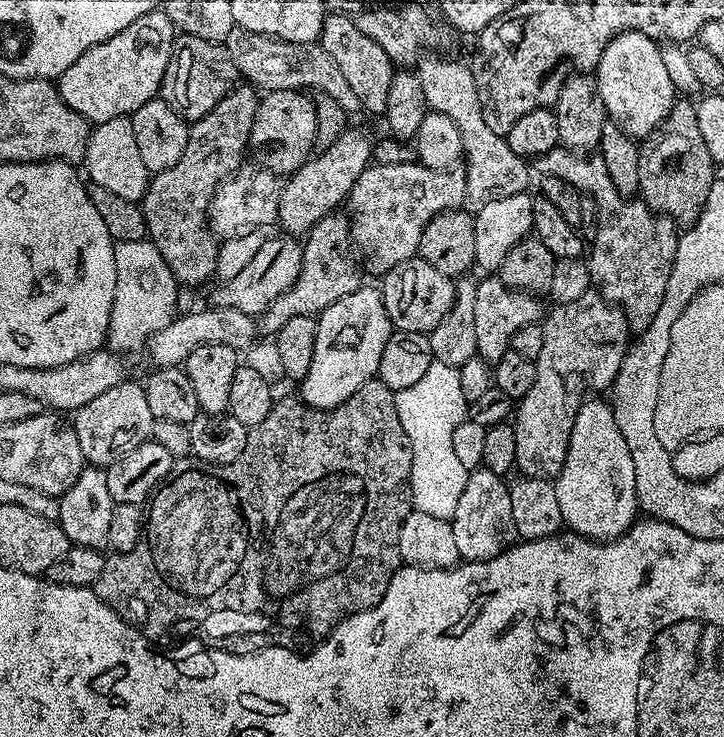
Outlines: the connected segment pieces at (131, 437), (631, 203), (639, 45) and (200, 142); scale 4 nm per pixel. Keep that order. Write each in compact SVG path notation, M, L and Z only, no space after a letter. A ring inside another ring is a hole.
M121 382L110 386L98 398L93 398L74 414L74 427L78 446L85 461L92 466L107 466L122 458L134 446L144 443L152 435L152 415L150 406L146 406L146 394L143 383L127 384Z
M557 146L554 150L535 157L534 168L535 164L541 177L562 178L570 182L570 186L574 186L584 196L596 200L599 208L594 227L596 237L590 240L590 255L586 260L595 291L623 310L629 329L633 333L645 332L650 322L654 322L654 314L658 314L658 306L662 306L662 298L666 298L666 282L670 282L670 270L674 266L676 257L678 232L675 230L677 229L665 217L657 216L643 200L621 196L618 186L614 186L614 181L610 178L610 170L606 168L606 162L599 154L581 154L571 152L563 146Z
M623 32L608 43L594 73L609 117L633 138L643 138L656 131L678 99L660 50L661 45L646 34Z
M237 86L210 114L191 121L182 158L170 170L155 173L149 179L142 201L148 236L181 285L204 284L216 276L218 240L206 227L205 209L196 200L211 200L217 186L241 167L244 147L250 144L257 103L257 89Z

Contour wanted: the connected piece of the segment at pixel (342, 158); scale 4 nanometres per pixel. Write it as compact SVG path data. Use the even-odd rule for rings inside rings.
M353 130L344 131L337 141L325 152L317 152L296 172L287 177L280 191L276 220L285 228L287 235L300 238L317 222L345 203L348 191L364 173L374 156L374 148L366 137Z

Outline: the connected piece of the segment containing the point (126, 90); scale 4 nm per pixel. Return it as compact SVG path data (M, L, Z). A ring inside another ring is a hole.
M162 10L147 12L138 18L138 22L130 22L124 32L114 34L106 42L96 44L90 50L78 58L67 68L60 77L58 77L58 87L60 96L78 114L82 114L93 125L106 122L115 116L131 117L133 112L137 112L146 102L157 99L159 90L165 83L168 69L172 63L172 53L176 47L176 38L178 30L170 22L170 18Z

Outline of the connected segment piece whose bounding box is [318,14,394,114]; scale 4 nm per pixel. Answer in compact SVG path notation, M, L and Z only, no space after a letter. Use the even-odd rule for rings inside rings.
M344 14L325 15L318 41L319 47L323 48L326 54L330 54L330 58L334 58L338 70L342 70L342 75L346 77L346 82L350 82L354 94L358 94L361 109L365 113L368 111L382 114L386 110L386 98L390 98L390 84L394 71L392 59L386 54L386 50L382 50L382 46L378 46L378 42L374 42L374 38L358 30L351 15L340 15Z

